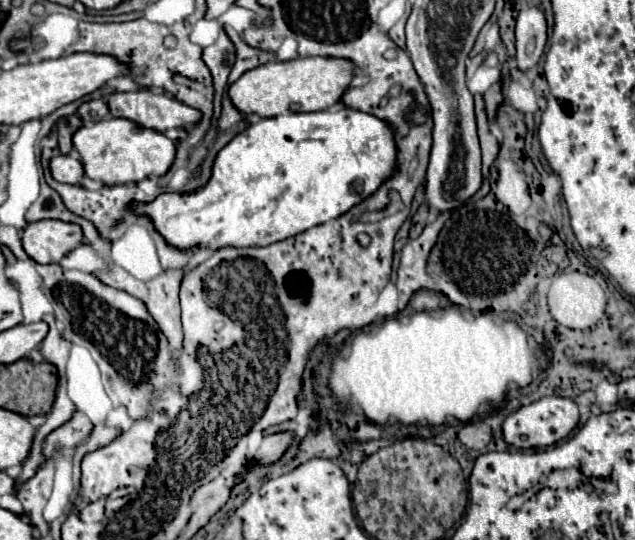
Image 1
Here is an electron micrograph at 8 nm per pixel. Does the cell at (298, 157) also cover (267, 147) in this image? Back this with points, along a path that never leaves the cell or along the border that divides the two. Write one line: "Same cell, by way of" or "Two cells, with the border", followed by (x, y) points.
Same cell, by way of (282, 151)

